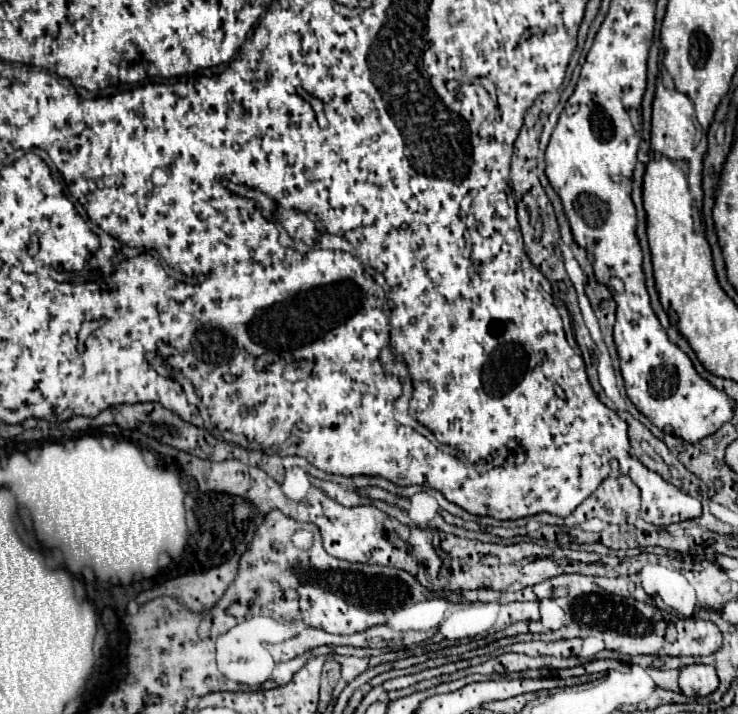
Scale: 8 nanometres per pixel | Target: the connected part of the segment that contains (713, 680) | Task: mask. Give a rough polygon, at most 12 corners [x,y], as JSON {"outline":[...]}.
{"outline":[[712,666],[680,670],[684,696],[708,696],[718,688]]}

